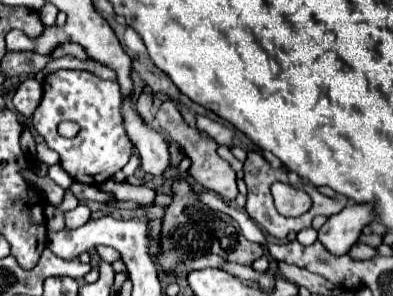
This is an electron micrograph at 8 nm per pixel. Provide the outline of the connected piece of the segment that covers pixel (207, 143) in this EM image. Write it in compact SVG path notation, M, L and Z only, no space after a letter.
M170 100L160 106L160 110L158 110L158 114L156 114L156 120L158 120L158 118L160 118L160 130L164 130L172 140L176 140L176 142L182 146L184 154L192 160L192 166L190 166L190 170L188 170L188 174L192 176L192 180L196 180L198 184L202 184L206 190L216 192L218 196L222 196L222 198L228 200L228 202L234 200L234 198L238 196L236 174L234 174L232 166L216 154L218 144L216 144L212 138L200 138L198 130L190 128L190 126L184 122L182 114L176 110L176 104L170 102Z

